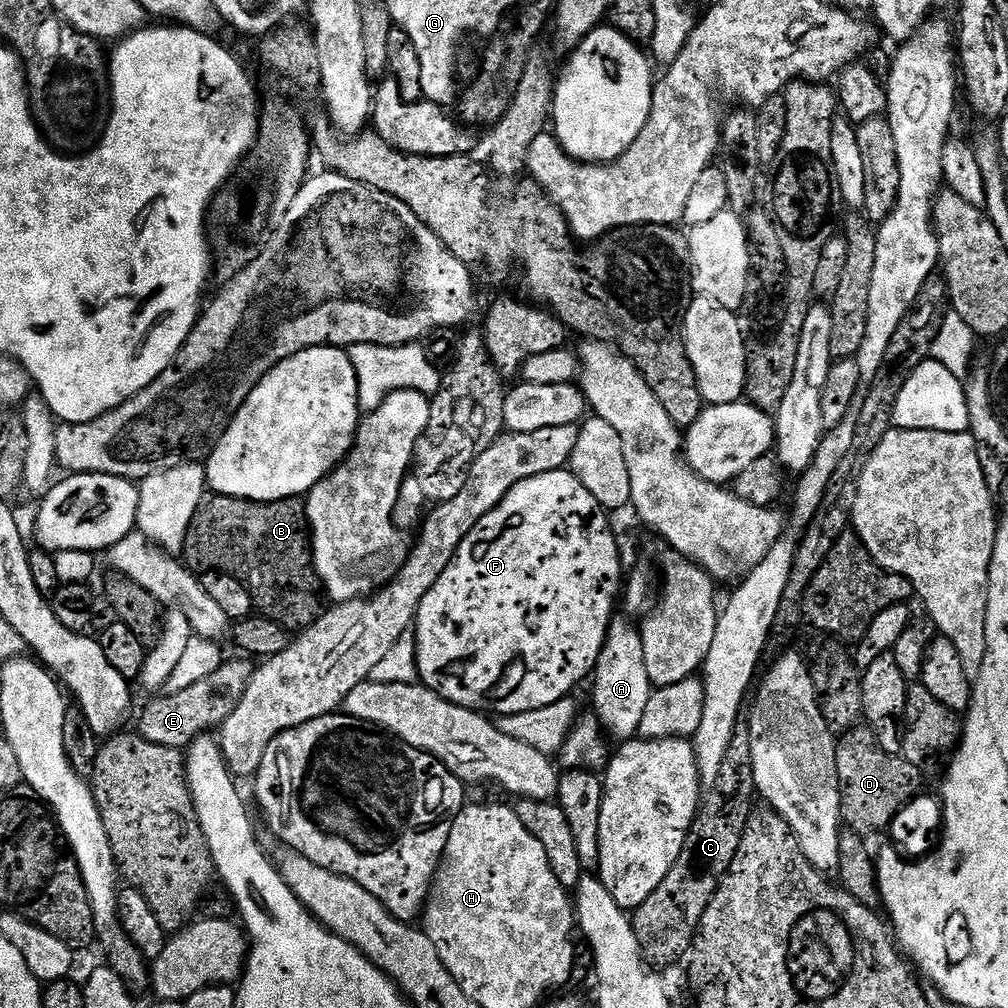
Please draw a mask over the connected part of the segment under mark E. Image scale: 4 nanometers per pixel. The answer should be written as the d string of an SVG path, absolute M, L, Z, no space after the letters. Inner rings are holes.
M227 659L220 664L218 670L200 682L196 682L189 689L162 694L154 699L142 712L137 731L144 740L156 745L171 748L187 749L198 736L219 727L228 719L239 706L242 694L252 681L254 664L251 659ZM252 663L252 664L251 664Z

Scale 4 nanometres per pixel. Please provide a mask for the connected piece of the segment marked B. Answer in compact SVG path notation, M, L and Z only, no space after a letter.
M205 495L200 509L192 519L182 560L197 574L225 572L238 577L242 586L250 590L253 609L259 615L270 618L289 630L309 628L326 611L326 596L322 591L320 575L312 561L310 527L303 499L258 501L233 496Z

